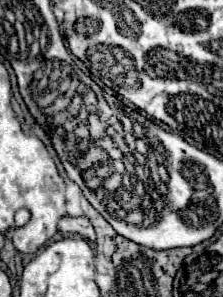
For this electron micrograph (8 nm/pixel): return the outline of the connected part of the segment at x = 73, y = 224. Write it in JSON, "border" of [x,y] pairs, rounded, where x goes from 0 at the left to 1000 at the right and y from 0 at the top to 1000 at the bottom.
{"border":[[[318,727],[274,734],[265,774],[274,774],[274,781],[354,788],[354,795],[372,795],[372,801],[399,808],[399,815],[426,815],[426,768],[417,768],[408,747],[399,747],[390,734],[372,734],[372,727],[354,727],[354,734],[318,734]]]}

